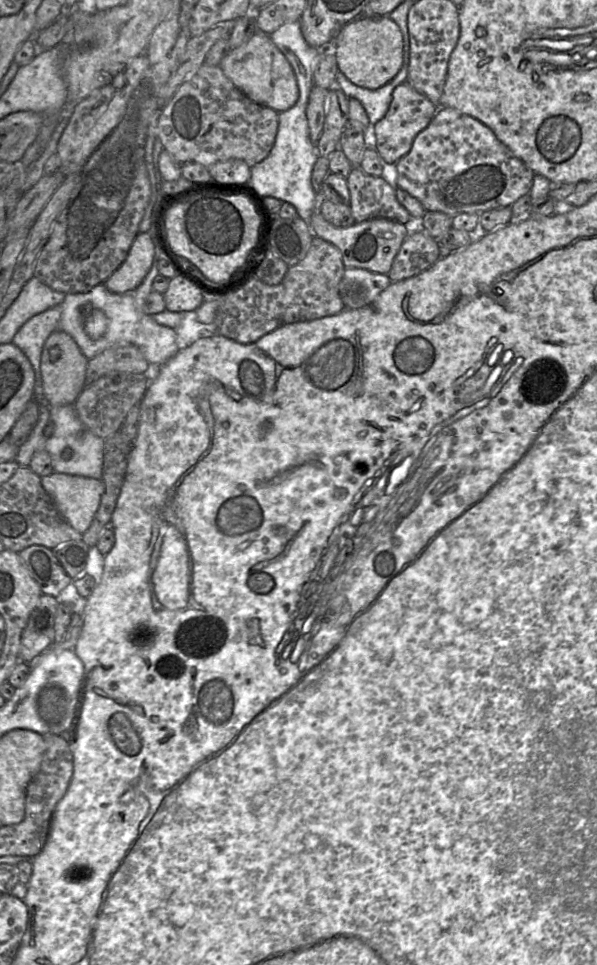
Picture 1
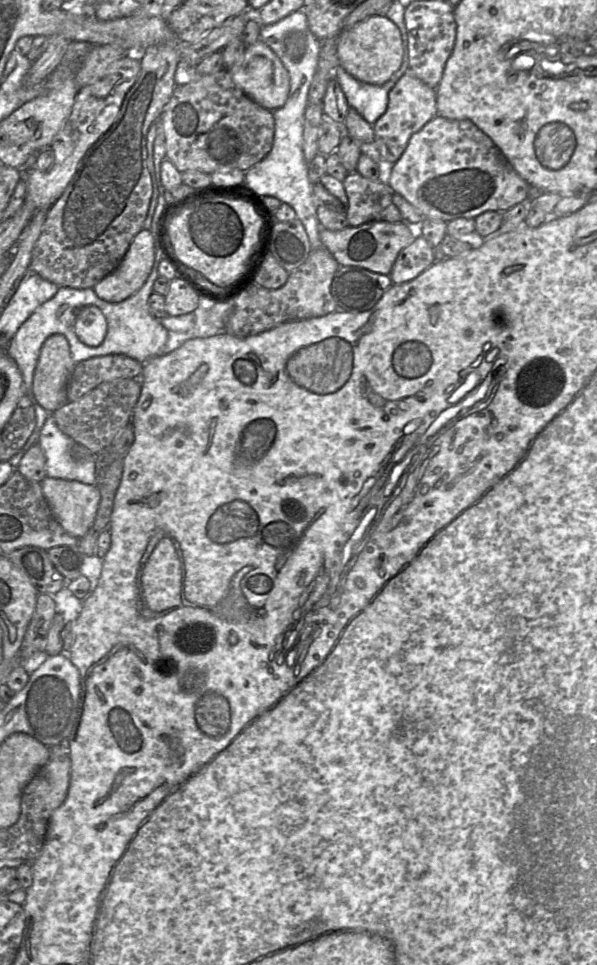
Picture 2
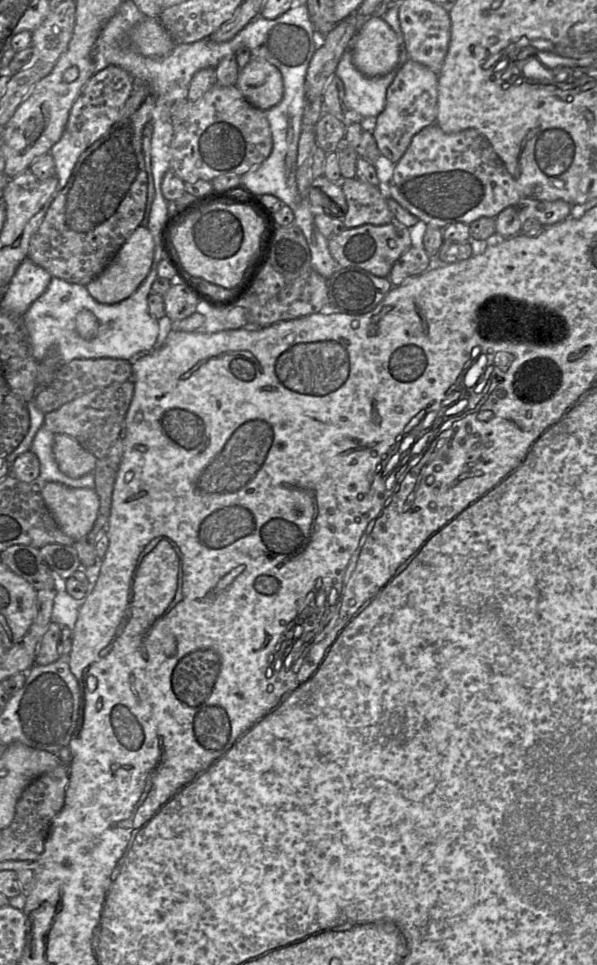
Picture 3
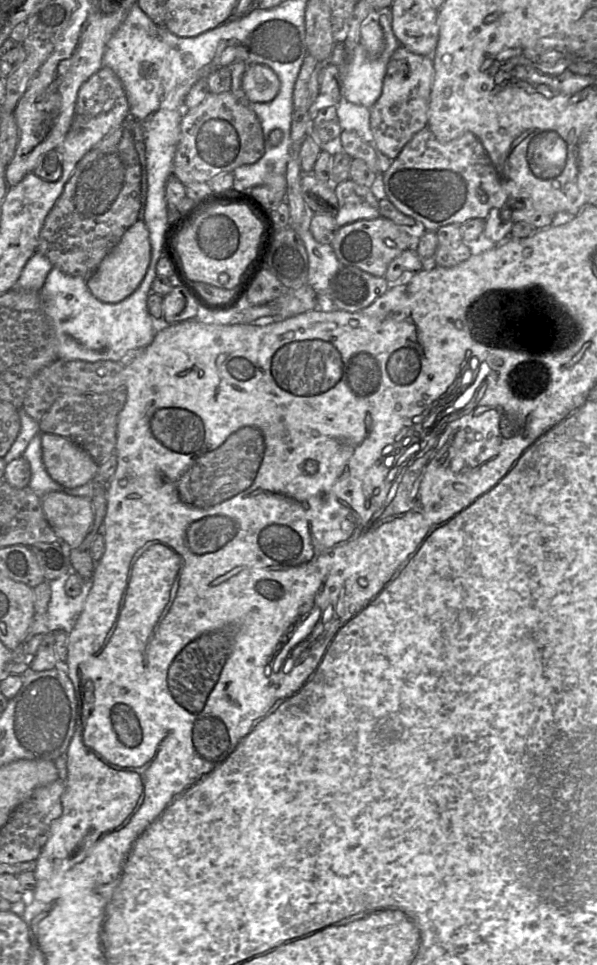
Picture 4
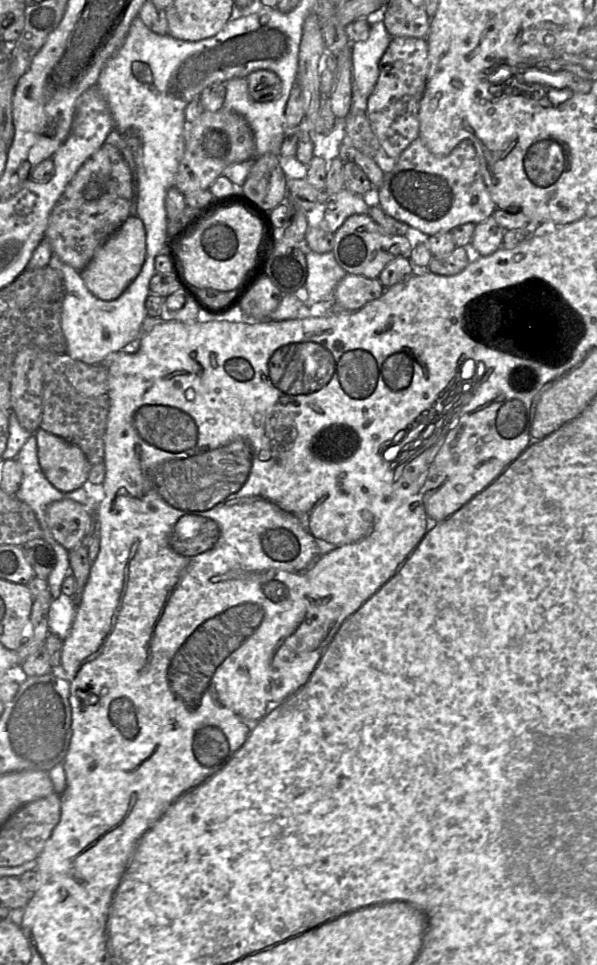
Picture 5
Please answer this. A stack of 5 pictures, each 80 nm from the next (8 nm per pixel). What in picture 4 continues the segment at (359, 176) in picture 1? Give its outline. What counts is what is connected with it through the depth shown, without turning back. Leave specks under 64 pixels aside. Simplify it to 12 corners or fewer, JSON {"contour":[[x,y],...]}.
{"contour":[[349,179],[335,186],[338,226],[380,217],[371,188]]}

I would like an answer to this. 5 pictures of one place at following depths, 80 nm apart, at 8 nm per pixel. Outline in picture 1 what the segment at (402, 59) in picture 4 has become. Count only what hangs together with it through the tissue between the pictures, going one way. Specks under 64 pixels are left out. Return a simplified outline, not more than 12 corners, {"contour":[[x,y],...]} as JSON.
{"contour":[[407,81],[373,126],[383,163],[396,164],[437,105]]}

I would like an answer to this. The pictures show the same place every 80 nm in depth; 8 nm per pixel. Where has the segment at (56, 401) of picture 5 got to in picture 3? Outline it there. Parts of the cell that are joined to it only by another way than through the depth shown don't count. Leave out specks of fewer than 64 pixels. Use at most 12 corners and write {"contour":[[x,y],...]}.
{"contour":[[132,380],[94,389],[43,425],[103,459],[122,437]]}

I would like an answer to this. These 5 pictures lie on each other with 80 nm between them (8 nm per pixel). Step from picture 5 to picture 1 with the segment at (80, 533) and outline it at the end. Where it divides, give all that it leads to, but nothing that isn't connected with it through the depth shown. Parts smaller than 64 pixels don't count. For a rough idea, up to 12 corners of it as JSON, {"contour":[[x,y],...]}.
{"contour":[[53,472],[42,486],[84,534],[99,508],[100,479]]}

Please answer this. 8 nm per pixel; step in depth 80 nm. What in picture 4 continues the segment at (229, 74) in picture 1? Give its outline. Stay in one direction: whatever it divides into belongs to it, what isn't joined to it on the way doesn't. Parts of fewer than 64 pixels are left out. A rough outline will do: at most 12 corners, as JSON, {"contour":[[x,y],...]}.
{"contour":[[251,64],[242,89],[251,102],[267,103],[280,91],[268,66]]}

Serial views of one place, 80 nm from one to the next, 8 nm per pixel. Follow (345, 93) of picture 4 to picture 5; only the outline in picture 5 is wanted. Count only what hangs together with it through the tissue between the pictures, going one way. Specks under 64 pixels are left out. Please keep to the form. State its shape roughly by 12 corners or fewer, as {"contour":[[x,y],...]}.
{"contour":[[380,14],[351,45],[352,104],[367,111],[392,36]]}

